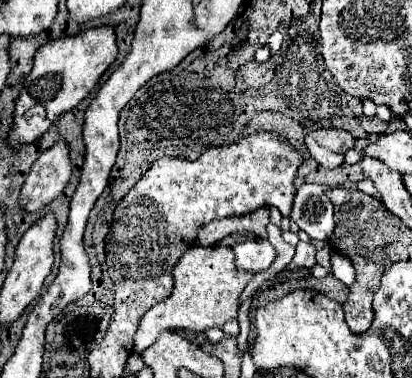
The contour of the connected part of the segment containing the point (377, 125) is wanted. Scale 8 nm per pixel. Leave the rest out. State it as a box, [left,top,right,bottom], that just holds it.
[359,113,387,137]

